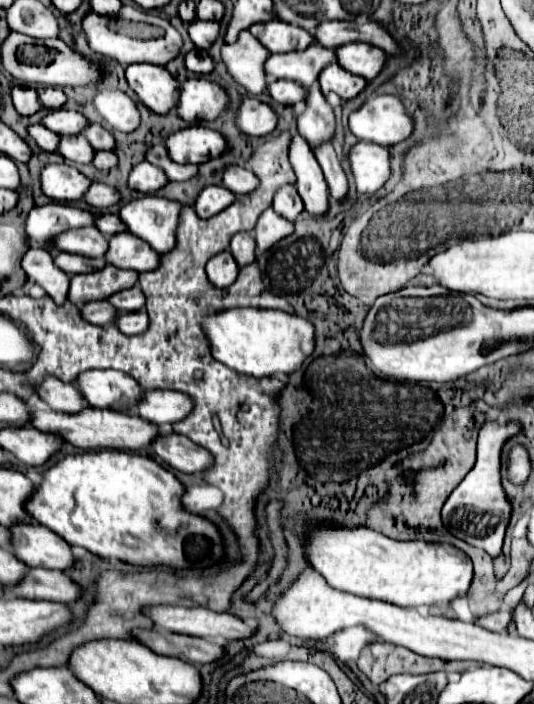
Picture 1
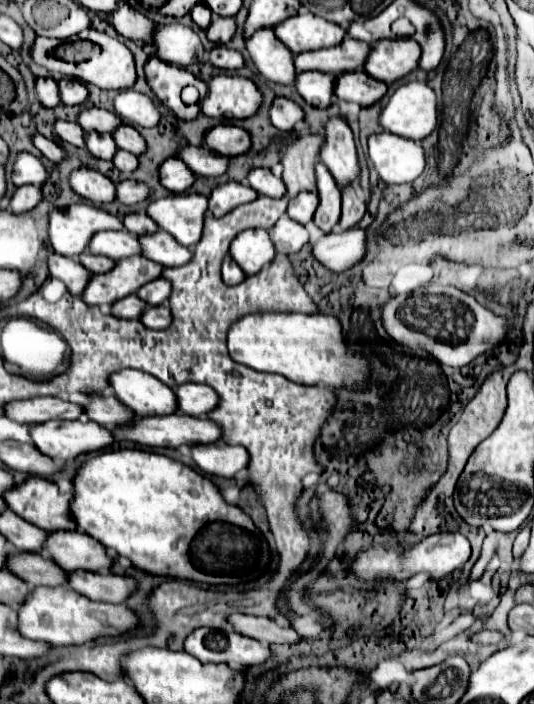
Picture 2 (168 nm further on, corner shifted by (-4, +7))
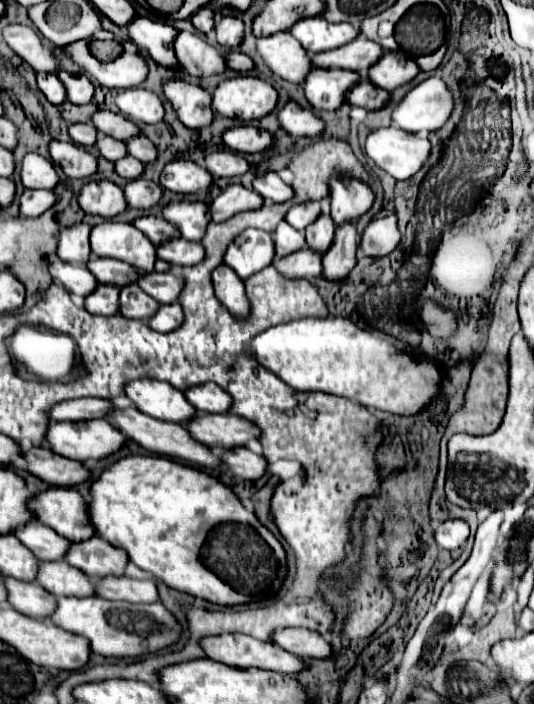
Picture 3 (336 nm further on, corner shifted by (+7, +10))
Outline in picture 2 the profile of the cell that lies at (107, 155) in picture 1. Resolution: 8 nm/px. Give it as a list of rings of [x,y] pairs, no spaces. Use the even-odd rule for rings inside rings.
[[[117,150],[113,156],[113,164],[121,172],[133,172],[137,168],[137,156],[131,152],[125,152],[125,150]]]

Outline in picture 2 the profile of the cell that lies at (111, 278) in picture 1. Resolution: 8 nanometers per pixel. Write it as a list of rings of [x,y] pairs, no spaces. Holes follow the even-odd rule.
[[[129,256],[115,262],[113,270],[93,274],[83,292],[83,302],[91,306],[109,306],[119,298],[135,294],[143,284],[161,276],[161,266],[143,258]]]

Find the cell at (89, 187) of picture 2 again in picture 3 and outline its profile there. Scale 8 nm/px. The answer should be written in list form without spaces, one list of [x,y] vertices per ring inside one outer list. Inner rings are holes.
[[[106,179],[90,181],[86,187],[82,187],[78,203],[86,213],[100,217],[116,217],[126,209],[122,187]]]

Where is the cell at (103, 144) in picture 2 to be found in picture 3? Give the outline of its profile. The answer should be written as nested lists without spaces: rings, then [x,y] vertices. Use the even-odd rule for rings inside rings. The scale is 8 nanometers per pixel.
[[[100,135],[96,147],[98,147],[100,153],[102,153],[106,159],[110,159],[110,161],[118,161],[120,157],[126,157],[126,155],[128,155],[126,143],[124,143],[124,141],[118,141],[118,139],[112,139],[112,137],[108,137],[108,135]]]

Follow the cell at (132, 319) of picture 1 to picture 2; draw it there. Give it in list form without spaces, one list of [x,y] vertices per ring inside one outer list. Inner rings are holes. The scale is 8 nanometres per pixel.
[[[161,304],[161,306],[145,306],[139,320],[147,328],[161,330],[161,328],[167,328],[171,324],[171,312],[169,312],[169,308],[165,304]]]

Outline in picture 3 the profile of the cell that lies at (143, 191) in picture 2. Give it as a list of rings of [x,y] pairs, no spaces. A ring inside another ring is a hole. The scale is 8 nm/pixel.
[[[146,179],[130,181],[124,187],[124,193],[126,193],[128,205],[138,207],[138,209],[152,209],[162,199],[162,187],[156,185],[154,181],[146,181]]]

